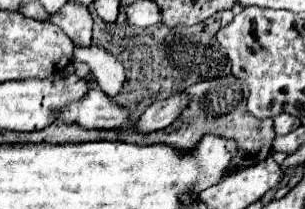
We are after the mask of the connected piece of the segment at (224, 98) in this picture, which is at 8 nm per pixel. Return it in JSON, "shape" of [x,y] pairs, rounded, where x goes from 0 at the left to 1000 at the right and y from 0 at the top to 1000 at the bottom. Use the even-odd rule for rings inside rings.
{"shape":[[[761,359],[715,368],[715,378],[675,378],[675,388],[649,388],[649,397],[610,416],[603,445],[623,464],[616,502],[584,550],[584,569],[564,598],[551,598],[544,617],[525,617],[525,627],[505,627],[485,646],[446,646],[433,617],[380,636],[380,627],[269,627],[269,608],[236,608],[230,684],[393,665],[393,675],[420,675],[420,684],[446,684],[446,694],[538,684],[538,694],[570,703],[577,722],[630,722],[656,684],[656,665],[689,636],[689,646],[715,646],[715,656],[774,675],[774,751],[754,770],[748,828],[761,828],[761,818],[774,828],[774,818],[839,789],[879,751],[879,732],[892,722],[892,675],[905,656],[898,617],[892,617],[892,579],[839,569],[833,550],[820,550],[820,531],[807,522],[807,445],[800,445],[793,388],[767,378]]]}

